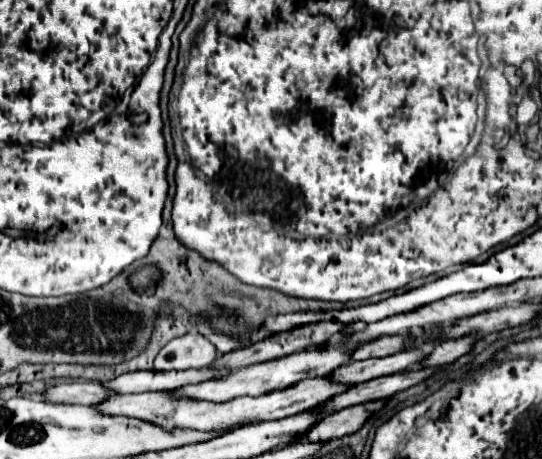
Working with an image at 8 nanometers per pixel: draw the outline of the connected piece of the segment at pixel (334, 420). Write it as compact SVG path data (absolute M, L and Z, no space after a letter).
M378 400L378 402L368 402L368 404L358 404L358 406L338 410L330 416L322 418L320 422L316 422L316 426L312 426L312 430L308 430L308 434L302 440L328 442L328 440L334 440L334 438L354 434L366 422L366 418L374 410L380 410L382 406L384 406L384 402Z

